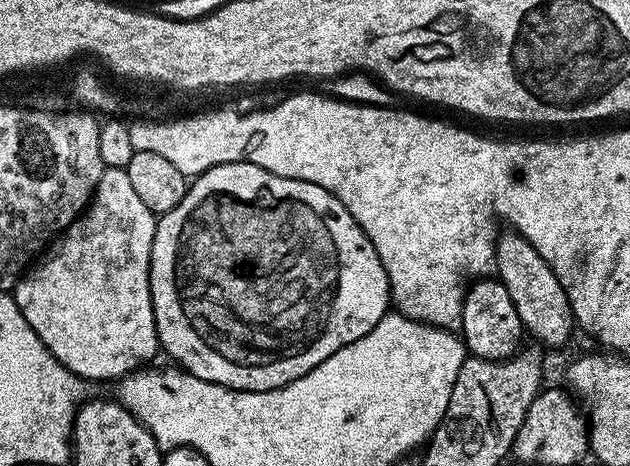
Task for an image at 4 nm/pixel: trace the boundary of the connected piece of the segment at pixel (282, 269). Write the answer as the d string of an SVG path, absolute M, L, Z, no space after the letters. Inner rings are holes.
M249 161L210 167L189 184L188 190L182 195L182 203L178 203L174 211L159 214L150 251L150 295L160 349L168 352L179 368L215 385L255 393L294 383L294 379L330 359L334 351L362 339L362 335L369 333L390 309L388 272L386 267L382 267L382 259L378 259L374 243L370 243L366 231L358 227L354 215L350 215L350 211L346 211L346 207L342 207L342 203L334 199L326 187L318 187L318 183L306 183L302 179L274 175Z

